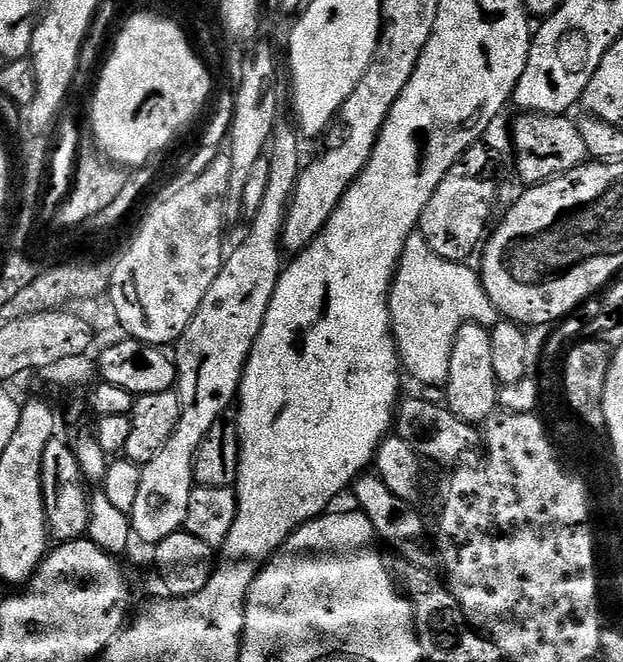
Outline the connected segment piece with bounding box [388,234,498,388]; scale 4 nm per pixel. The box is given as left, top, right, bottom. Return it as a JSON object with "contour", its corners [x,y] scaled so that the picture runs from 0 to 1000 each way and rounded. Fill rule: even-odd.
{"contour":[[[663,353],[636,405],[623,461],[642,548],[653,566],[657,562],[693,586],[717,582],[729,511],[743,489],[761,488],[785,498],[798,494],[799,473],[780,444],[772,412],[751,403],[758,402],[697,384],[681,356]]]}

